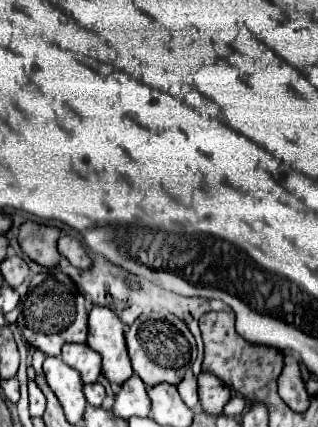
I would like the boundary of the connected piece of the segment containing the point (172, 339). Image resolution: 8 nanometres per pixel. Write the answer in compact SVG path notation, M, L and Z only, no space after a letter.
M166 317L160 321L136 319L134 325L128 327L126 343L128 343L128 353L130 353L134 373L148 387L154 387L158 383L178 385L196 359L196 341L188 331L186 323L180 321L178 317Z

